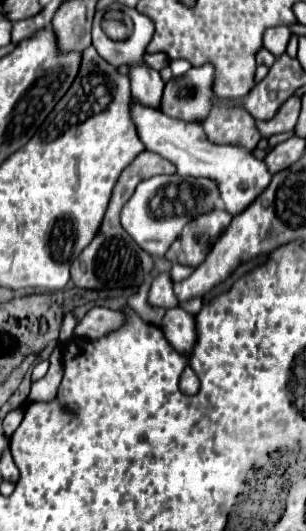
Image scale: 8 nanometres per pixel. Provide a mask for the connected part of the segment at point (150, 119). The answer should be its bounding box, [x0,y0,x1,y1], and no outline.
[131,100,271,216]

